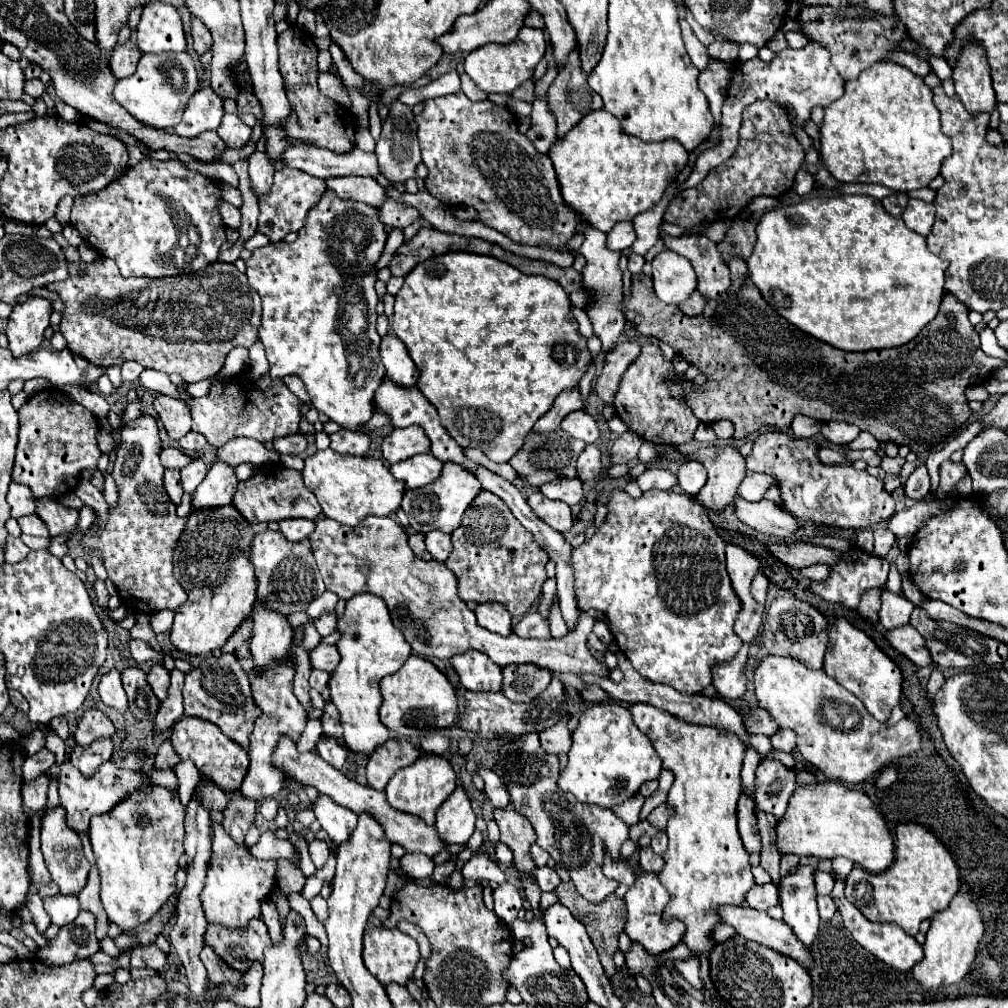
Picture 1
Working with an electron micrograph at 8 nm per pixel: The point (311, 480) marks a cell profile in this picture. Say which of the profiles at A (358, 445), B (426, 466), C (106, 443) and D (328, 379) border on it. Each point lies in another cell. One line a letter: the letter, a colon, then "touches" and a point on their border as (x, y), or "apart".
A: touches (348, 454)
B: touches (396, 478)
C: apart
D: apart

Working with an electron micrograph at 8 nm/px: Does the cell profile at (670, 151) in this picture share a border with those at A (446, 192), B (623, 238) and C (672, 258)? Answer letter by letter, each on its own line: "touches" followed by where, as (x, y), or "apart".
A: touches (560, 189)
B: touches (618, 222)
C: apart

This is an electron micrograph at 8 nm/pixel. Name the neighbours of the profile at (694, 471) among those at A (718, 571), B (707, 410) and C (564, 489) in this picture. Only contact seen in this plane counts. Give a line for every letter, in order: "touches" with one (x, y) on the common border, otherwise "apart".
A: touches (686, 493)
B: apart
C: apart

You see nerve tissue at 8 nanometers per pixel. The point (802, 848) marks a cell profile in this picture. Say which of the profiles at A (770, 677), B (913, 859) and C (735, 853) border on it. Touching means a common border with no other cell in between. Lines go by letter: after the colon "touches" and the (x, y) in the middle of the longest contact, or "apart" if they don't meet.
A: touches (841, 782)
B: touches (885, 868)
C: apart

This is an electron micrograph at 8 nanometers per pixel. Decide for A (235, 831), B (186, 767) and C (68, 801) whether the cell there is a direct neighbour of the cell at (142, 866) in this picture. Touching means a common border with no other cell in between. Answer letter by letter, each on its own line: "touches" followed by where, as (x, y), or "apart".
A: apart
B: touches (180, 799)
C: touches (116, 804)

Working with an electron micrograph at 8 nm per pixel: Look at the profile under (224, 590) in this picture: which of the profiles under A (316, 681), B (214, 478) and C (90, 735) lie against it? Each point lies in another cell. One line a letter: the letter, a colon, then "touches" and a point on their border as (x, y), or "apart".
A: apart
B: touches (211, 508)
C: apart

